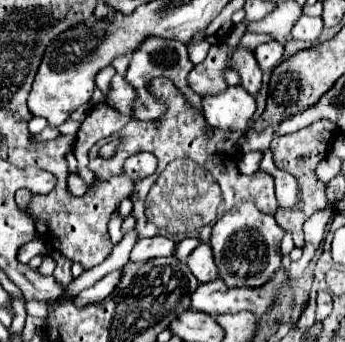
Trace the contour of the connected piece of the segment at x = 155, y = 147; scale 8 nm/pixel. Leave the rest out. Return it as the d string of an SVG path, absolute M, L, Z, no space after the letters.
M155 78L155 80L151 80L151 90L153 90L155 96L163 98L169 104L169 110L159 118L161 126L155 130L153 122L131 120L121 132L117 132L115 136L111 136L111 140L113 138L119 140L119 146L117 146L115 156L109 158L109 160L101 160L97 156L99 146L95 144L89 150L89 170L95 172L95 178L97 180L109 180L111 176L121 174L123 172L124 161L131 154L137 154L137 152L149 152L149 154L153 154L159 160L157 170L165 170L165 166L169 162L173 162L175 158L179 158L179 156L189 156L191 160L197 160L197 164L205 164L207 170L213 164L213 168L211 168L213 172L211 174L213 174L213 178L217 180L217 184L221 186L221 192L223 192L223 204L219 206L219 216L227 214L239 202L253 202L253 204L257 204L257 208L263 214L275 214L277 200L275 200L275 190L273 190L273 176L269 176L265 172L255 172L251 176L245 176L245 174L239 172L239 168L235 164L239 160L239 150L237 150L235 142L241 136L241 132L215 130L213 136L207 136L205 134L205 120L203 120L203 116L187 106L187 102L175 90L175 86L173 86L171 80L167 80L167 78Z

